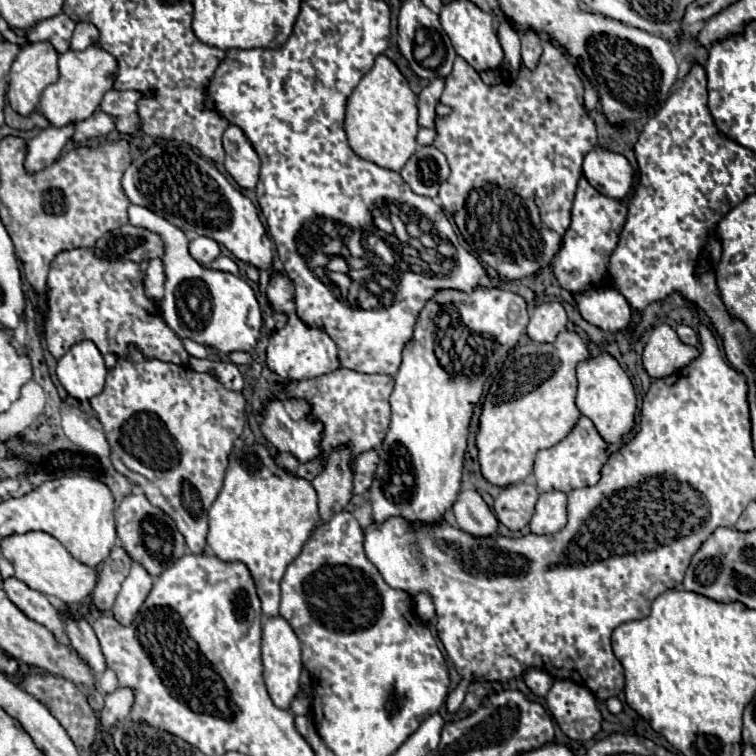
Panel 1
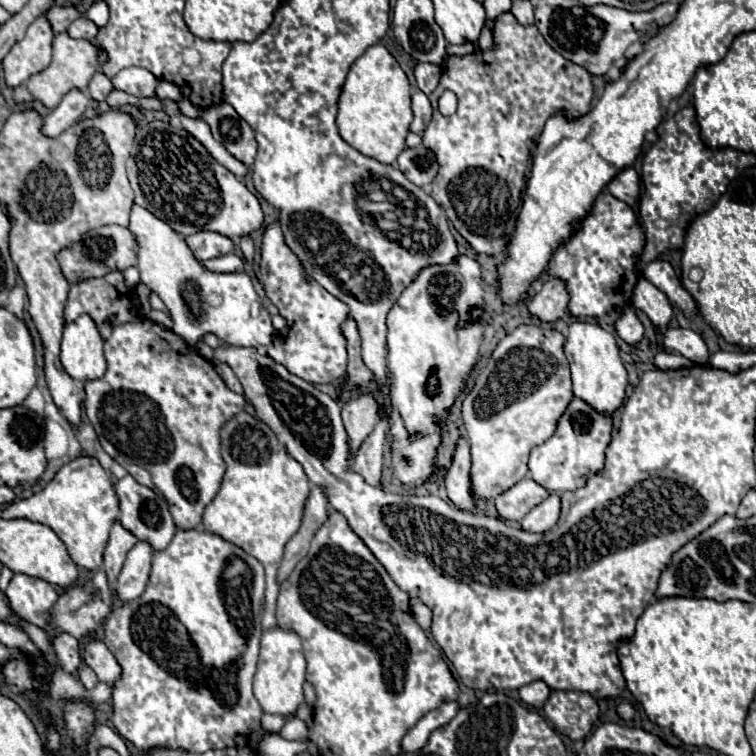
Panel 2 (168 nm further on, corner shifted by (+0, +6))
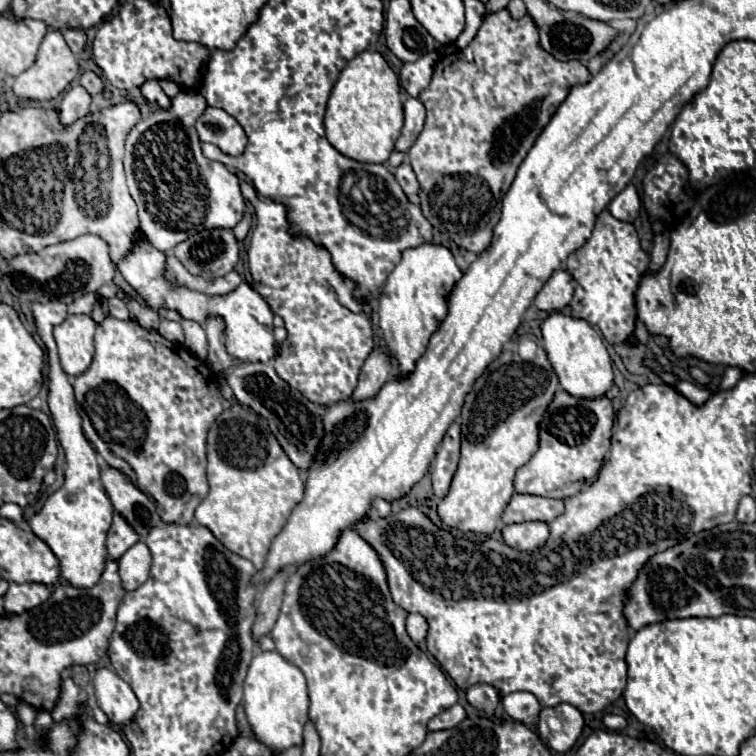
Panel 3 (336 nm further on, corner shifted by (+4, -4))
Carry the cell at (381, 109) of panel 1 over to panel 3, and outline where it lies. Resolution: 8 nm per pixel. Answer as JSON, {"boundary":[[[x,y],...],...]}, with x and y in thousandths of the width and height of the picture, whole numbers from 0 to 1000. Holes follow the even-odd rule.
{"boundary":[[[481,66],[450,95],[431,140],[429,167],[434,188],[455,206],[489,217],[513,212],[534,167],[534,146],[526,103],[503,69]]]}

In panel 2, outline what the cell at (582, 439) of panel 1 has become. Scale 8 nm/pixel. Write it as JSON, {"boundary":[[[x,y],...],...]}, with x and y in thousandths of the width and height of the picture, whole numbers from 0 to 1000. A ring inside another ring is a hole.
{"boundary":[[[757,526],[746,548],[741,550],[730,579],[725,579],[720,587],[709,590],[701,598],[698,608],[701,632],[735,653],[762,648],[775,638],[780,622],[788,624],[799,616],[802,606],[799,598],[807,587],[807,579],[810,579],[810,550],[788,545],[780,534],[772,534],[772,529],[767,526]]]}

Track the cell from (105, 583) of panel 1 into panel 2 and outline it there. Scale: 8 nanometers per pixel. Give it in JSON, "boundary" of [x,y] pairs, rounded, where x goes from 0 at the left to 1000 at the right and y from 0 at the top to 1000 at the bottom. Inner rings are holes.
{"boundary":[[[151,690],[148,701],[146,701],[143,722],[138,728],[138,754],[140,754],[146,770],[151,770],[156,765],[164,738],[180,717],[183,714],[180,714],[180,709],[175,709],[175,704],[169,704],[159,690]]]}

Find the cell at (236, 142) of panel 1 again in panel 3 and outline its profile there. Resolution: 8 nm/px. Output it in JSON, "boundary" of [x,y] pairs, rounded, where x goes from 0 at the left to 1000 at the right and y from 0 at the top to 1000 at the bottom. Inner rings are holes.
{"boundary":[[[272,143],[259,159],[259,172],[267,188],[286,190],[296,204],[320,206],[325,198],[328,183],[320,167],[291,143]]]}

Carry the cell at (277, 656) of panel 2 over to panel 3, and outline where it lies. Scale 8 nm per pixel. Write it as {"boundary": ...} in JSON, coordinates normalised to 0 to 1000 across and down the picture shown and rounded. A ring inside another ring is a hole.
{"boundary":[[[365,860],[341,862],[323,902],[323,939],[336,974],[352,987],[373,995],[384,987],[399,984],[399,968],[407,952],[407,915],[399,886]]]}

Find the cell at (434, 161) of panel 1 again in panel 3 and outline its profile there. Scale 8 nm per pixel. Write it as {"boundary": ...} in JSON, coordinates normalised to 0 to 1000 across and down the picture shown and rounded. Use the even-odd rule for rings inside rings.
{"boundary":[[[534,212],[534,214],[524,222],[521,233],[524,233],[524,238],[526,238],[526,243],[532,246],[532,251],[534,251],[537,259],[542,259],[542,257],[553,257],[556,243],[553,243],[553,235],[550,235],[550,230],[548,230],[542,214]]]}

